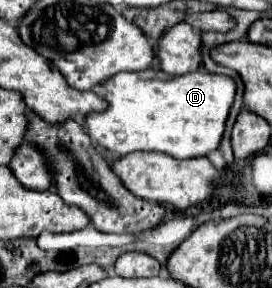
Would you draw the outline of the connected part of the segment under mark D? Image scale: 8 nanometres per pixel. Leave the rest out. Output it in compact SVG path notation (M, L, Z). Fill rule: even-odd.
M157 69L139 73L117 73L101 83L107 109L89 113L85 127L91 139L117 157L131 151L161 151L177 159L203 157L219 147L225 119L233 105L235 81L227 75L195 71L167 75Z

